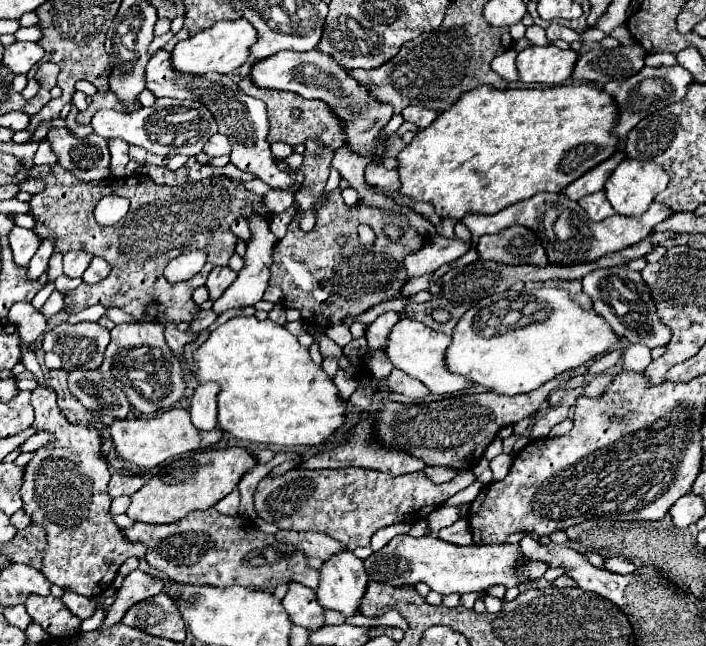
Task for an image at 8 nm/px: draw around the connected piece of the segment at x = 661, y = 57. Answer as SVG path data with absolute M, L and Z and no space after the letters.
M655 53L655 55L645 57L645 65L649 65L649 67L669 67L675 63L677 63L675 55L671 55L671 53Z

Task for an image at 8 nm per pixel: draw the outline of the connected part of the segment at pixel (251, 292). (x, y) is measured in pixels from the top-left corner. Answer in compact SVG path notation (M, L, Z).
M247 217L251 231L253 231L253 239L247 245L247 255L245 255L245 267L243 271L237 275L237 279L233 281L233 285L213 303L213 311L217 315L221 315L227 309L243 309L243 307L251 307L257 301L263 299L263 293L267 289L267 281L269 281L269 261L273 255L273 245L277 243L277 237L271 233L269 229L269 221L265 217Z

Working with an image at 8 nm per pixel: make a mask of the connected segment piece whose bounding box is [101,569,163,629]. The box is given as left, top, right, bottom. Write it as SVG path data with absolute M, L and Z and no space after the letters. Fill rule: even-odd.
M133 571L131 577L127 577L121 585L121 589L117 591L117 599L115 603L107 609L107 617L101 629L115 625L123 619L123 615L127 613L127 609L139 601L145 601L153 595L159 595L163 589L163 581L161 579L153 579L149 575L145 575L143 571Z

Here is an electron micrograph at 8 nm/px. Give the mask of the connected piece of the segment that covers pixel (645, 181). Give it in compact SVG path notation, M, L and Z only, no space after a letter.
M623 159L605 183L605 195L619 215L643 215L669 183L667 173L653 163Z

